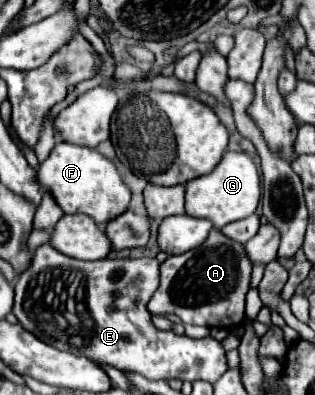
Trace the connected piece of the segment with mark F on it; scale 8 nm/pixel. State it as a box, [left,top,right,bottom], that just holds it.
[36,142,132,226]

